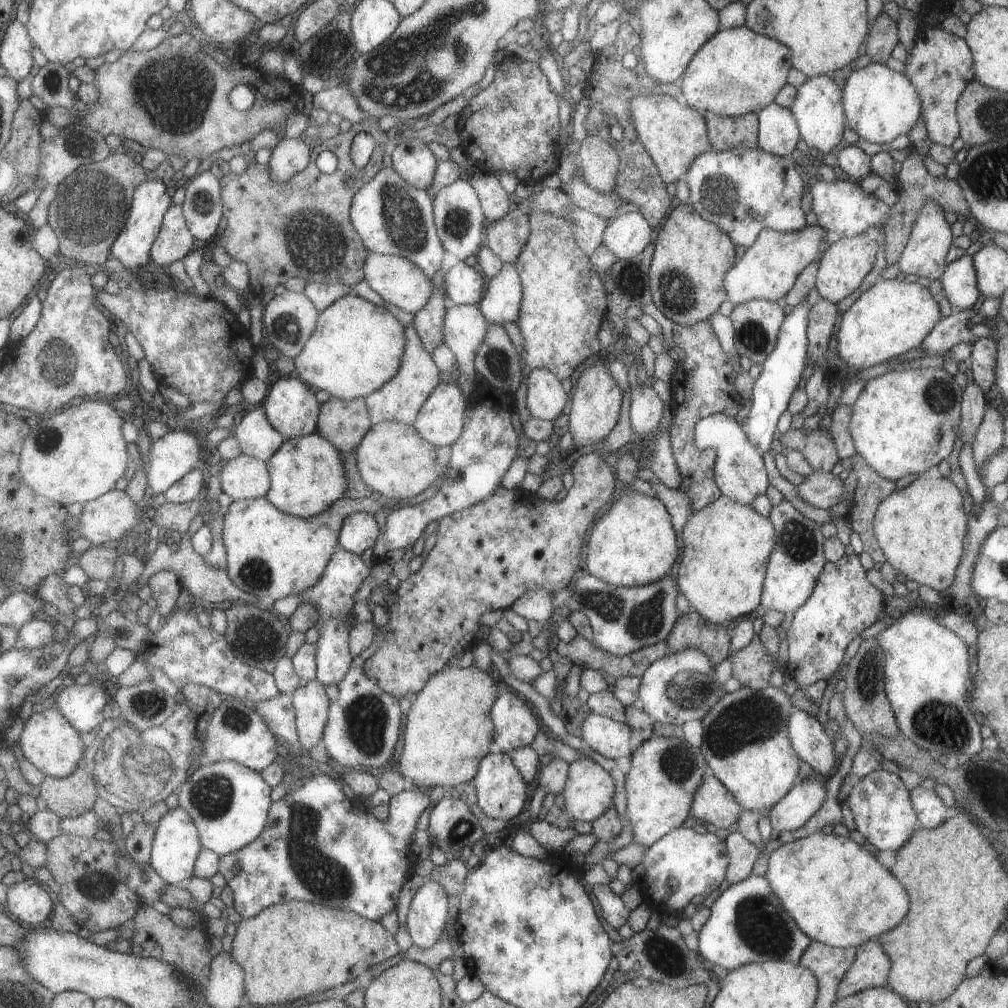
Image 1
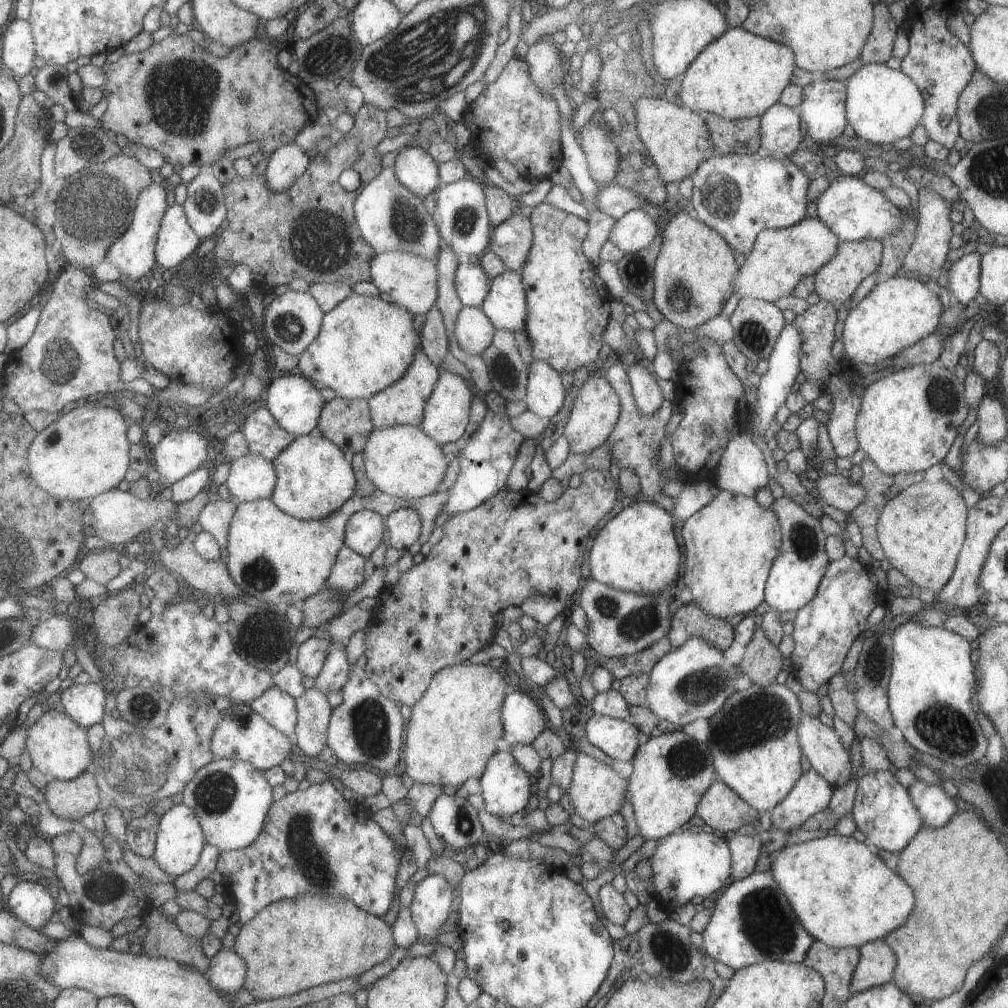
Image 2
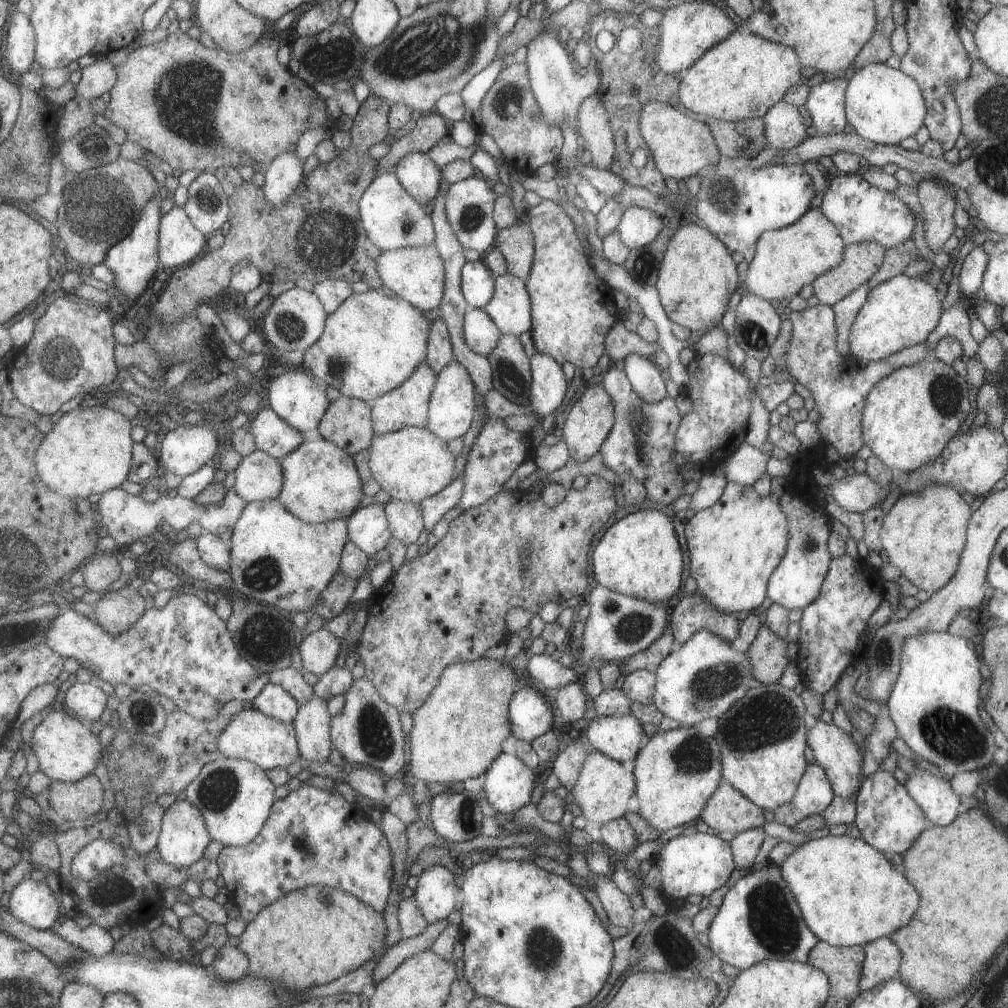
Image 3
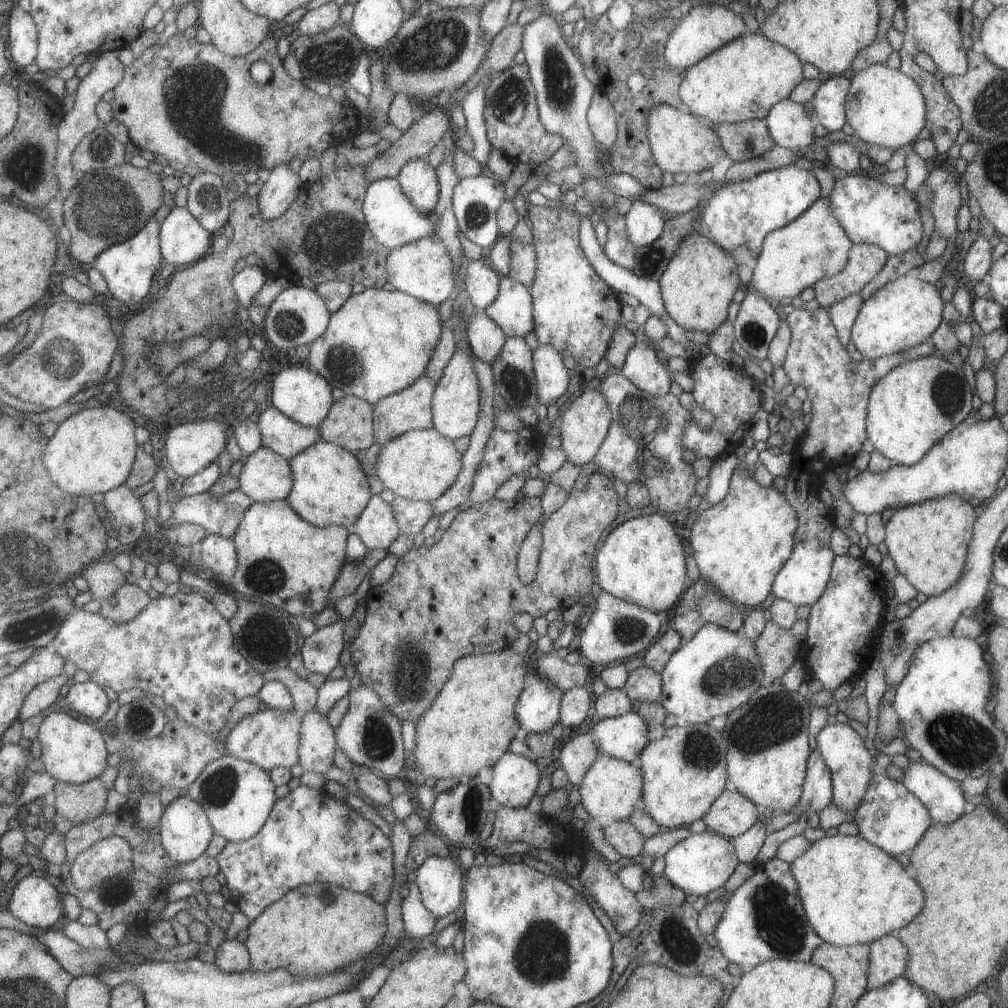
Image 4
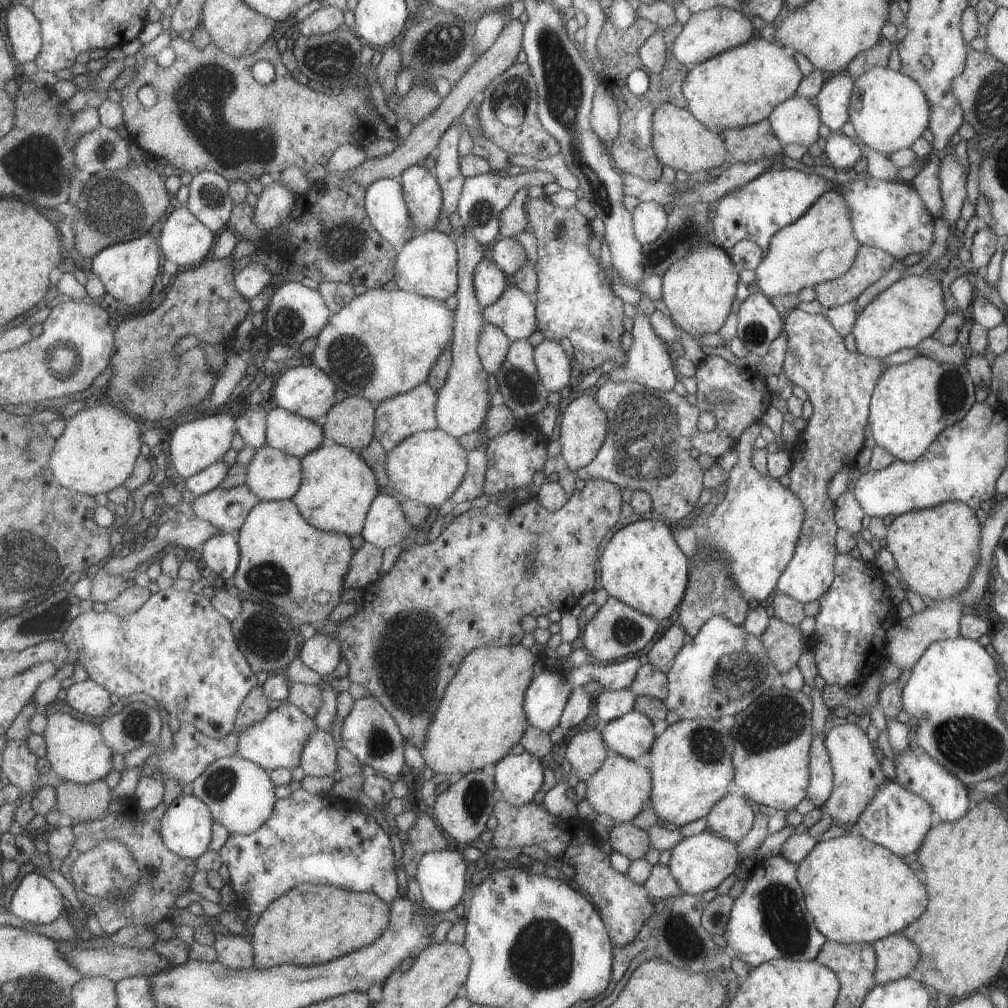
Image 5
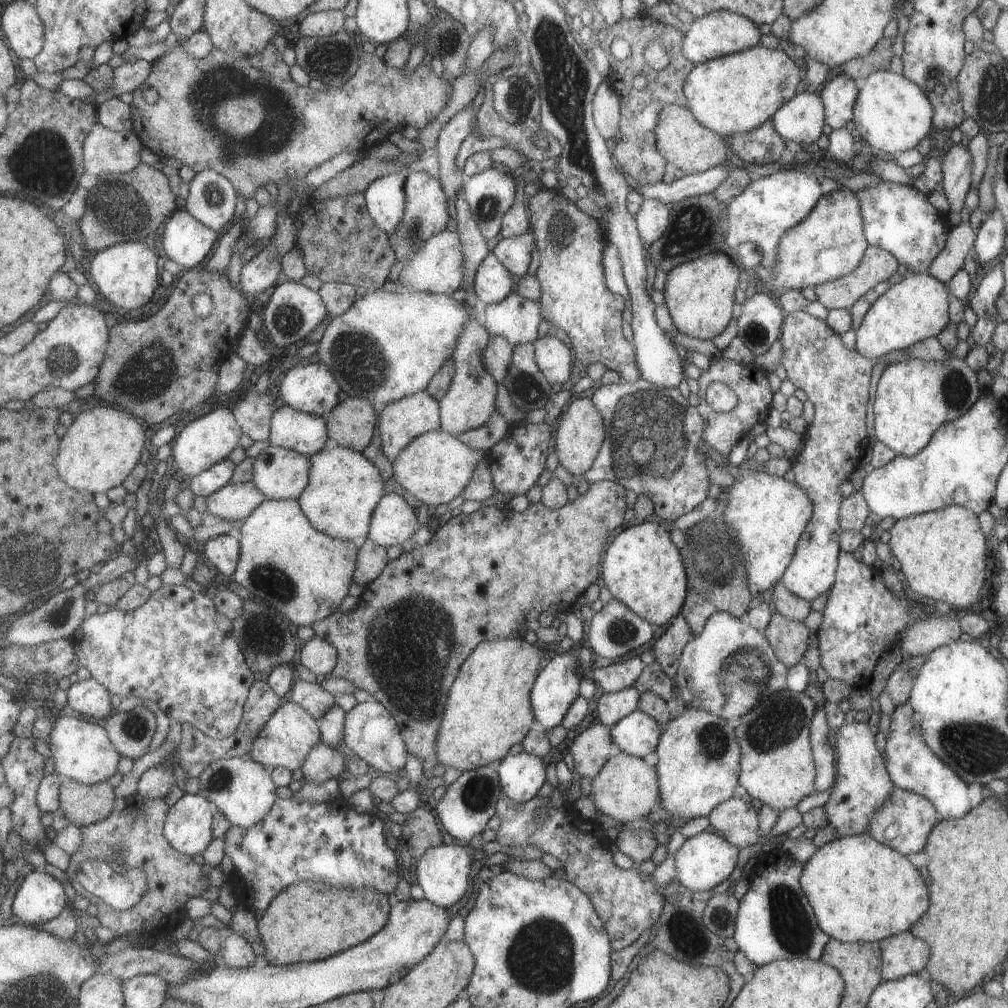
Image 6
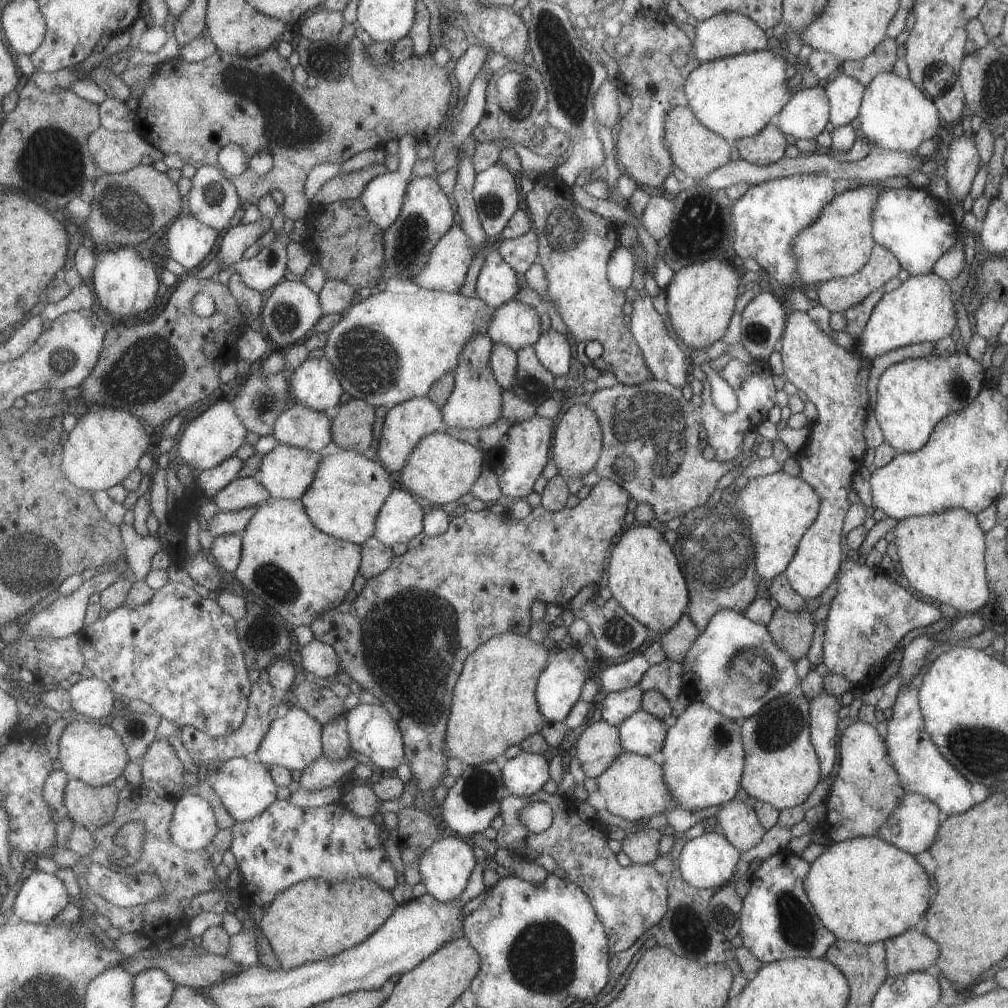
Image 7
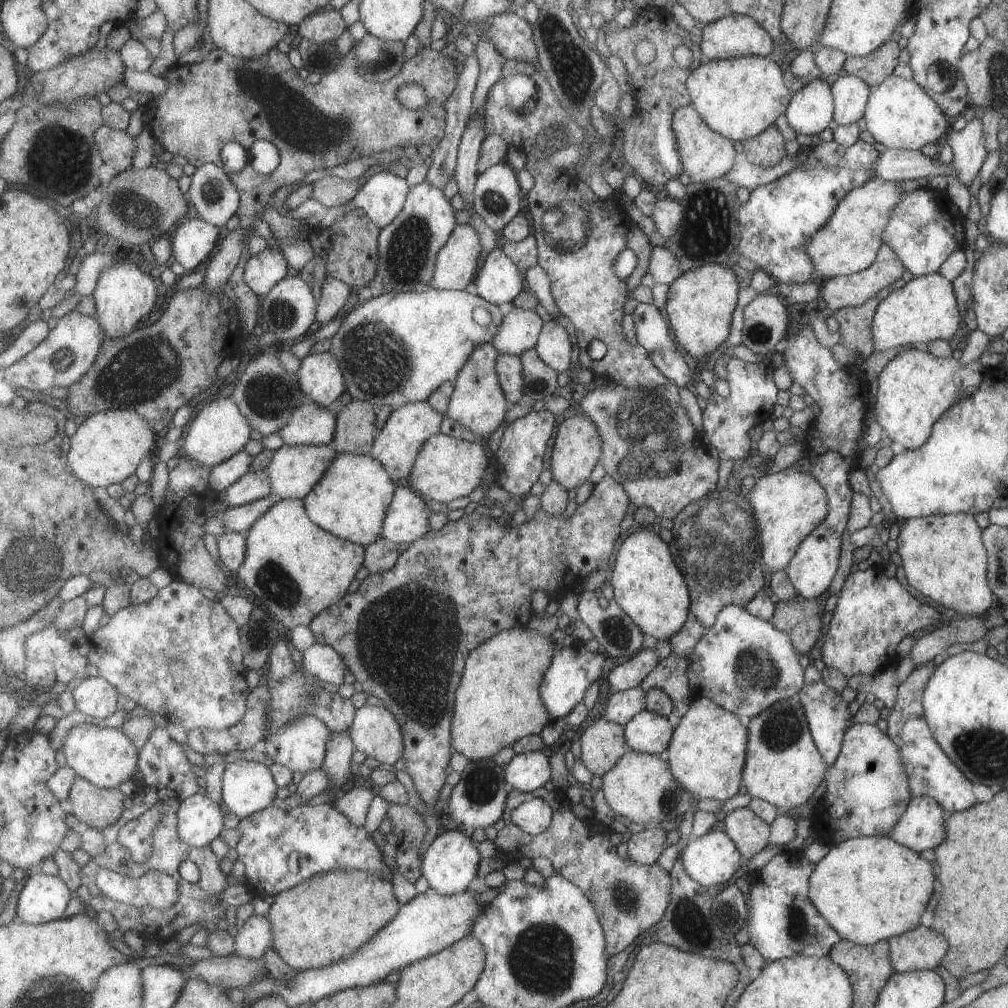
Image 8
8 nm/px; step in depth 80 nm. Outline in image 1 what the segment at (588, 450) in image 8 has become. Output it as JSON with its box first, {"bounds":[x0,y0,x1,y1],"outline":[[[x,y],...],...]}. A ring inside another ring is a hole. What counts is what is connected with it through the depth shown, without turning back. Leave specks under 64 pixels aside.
{"bounds":[566,360,623,448],"outline":[[[605,360],[595,366],[585,368],[575,386],[575,392],[571,398],[571,409],[566,417],[566,430],[571,435],[572,444],[576,448],[597,444],[616,425],[622,405],[623,392],[615,384],[614,378],[605,367],[606,364]]]}

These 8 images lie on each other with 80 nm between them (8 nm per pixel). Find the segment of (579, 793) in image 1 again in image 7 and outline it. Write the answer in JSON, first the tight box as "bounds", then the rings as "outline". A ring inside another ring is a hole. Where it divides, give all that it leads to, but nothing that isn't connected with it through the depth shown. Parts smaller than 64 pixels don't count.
{"bounds":[597,751,676,821],"outline":[[[623,751],[597,778],[598,791],[605,801],[606,810],[627,821],[651,818],[653,814],[666,814],[675,808],[676,800],[663,780],[661,764],[645,755]]]}

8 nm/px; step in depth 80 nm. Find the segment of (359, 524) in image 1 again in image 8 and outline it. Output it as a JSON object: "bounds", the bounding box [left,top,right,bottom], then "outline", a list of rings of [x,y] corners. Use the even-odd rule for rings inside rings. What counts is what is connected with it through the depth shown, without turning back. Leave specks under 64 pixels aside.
{"bounds":[382,483,430,545],"outline":[[[398,483],[395,487],[392,501],[387,508],[387,514],[384,517],[382,537],[398,545],[399,542],[411,544],[428,533],[427,519],[430,515],[429,509],[423,499],[415,494],[406,483]]]}

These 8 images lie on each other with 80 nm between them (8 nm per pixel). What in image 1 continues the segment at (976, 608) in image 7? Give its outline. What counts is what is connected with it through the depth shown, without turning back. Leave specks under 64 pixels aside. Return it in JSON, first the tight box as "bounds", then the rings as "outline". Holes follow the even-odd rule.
{"bounds":[872,477,968,595],"outline":[[[919,477],[903,489],[894,490],[879,503],[872,520],[872,529],[885,560],[889,562],[895,573],[903,575],[908,580],[915,580],[919,586],[924,584],[941,595],[947,590],[952,583],[966,535],[968,516],[963,511],[962,500],[962,494],[950,478]]]}

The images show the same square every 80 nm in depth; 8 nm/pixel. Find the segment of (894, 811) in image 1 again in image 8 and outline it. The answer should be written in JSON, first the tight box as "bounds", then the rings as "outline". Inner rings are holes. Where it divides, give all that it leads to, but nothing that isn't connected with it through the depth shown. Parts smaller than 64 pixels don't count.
{"bounds":[888,796,946,853],"outline":[[[912,796],[888,837],[916,853],[927,848],[934,849],[945,838],[946,815],[942,806],[933,798]]]}

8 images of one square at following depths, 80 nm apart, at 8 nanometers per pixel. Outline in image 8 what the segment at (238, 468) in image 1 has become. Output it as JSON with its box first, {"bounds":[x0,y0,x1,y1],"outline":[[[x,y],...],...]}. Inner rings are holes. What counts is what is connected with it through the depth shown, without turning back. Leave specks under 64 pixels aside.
{"bounds":[265,443,338,499],"outline":[[[284,443],[276,451],[265,471],[270,474],[275,493],[280,494],[284,499],[304,499],[326,476],[338,454],[334,444],[291,446]]]}

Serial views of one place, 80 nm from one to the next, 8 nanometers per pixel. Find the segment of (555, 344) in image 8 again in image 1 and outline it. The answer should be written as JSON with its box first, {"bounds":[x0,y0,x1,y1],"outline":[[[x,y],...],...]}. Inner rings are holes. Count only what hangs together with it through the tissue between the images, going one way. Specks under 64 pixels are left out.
{"bounds":[525,368,567,422],"outline":[[[544,368],[531,370],[526,383],[525,404],[533,418],[555,422],[567,400],[559,379]]]}

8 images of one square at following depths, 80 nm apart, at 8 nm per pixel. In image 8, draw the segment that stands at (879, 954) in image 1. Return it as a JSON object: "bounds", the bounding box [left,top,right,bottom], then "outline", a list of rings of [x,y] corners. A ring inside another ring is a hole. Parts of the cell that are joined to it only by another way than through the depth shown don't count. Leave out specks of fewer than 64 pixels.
{"bounds":[886,925,948,973],"outline":[[[923,925],[886,941],[895,973],[937,968],[948,949],[947,939],[941,933]]]}

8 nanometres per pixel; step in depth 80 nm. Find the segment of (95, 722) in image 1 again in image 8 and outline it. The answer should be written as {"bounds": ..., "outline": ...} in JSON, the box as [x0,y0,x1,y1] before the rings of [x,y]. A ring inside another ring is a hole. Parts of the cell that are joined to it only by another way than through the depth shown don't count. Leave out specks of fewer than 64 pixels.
{"bounds":[74,677,120,722],"outline":[[[89,677],[77,682],[74,690],[78,710],[100,722],[120,710],[120,692],[105,677]]]}

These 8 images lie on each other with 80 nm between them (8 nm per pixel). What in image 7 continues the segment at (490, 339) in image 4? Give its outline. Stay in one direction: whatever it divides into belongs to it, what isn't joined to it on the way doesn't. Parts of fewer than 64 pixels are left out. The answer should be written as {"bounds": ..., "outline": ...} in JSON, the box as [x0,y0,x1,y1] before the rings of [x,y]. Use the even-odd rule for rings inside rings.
{"bounds":[488,343,518,392],"outline":[[[501,343],[493,344],[488,358],[488,365],[500,388],[511,392],[514,387],[516,366],[518,365],[516,352]]]}

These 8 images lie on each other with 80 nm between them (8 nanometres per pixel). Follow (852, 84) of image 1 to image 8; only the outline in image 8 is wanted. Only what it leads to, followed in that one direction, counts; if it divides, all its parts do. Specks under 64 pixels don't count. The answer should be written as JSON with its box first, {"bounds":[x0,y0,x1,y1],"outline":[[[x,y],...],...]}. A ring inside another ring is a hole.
{"bounds":[865,75,950,151],"outline":[[[889,75],[883,82],[871,88],[865,105],[866,129],[875,142],[887,149],[919,151],[923,145],[939,142],[950,129],[950,120],[939,106],[913,79]]]}

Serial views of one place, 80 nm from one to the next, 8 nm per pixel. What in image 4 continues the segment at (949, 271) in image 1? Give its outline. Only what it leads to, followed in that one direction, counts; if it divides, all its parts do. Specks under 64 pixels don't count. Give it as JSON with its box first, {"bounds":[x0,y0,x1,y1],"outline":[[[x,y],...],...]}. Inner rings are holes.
{"bounds":[961,235,992,283],"outline":[[[978,235],[968,248],[966,257],[963,260],[961,276],[965,276],[965,278],[973,280],[975,283],[978,280],[985,281],[992,263],[991,252],[992,247],[989,245],[989,241]]]}

